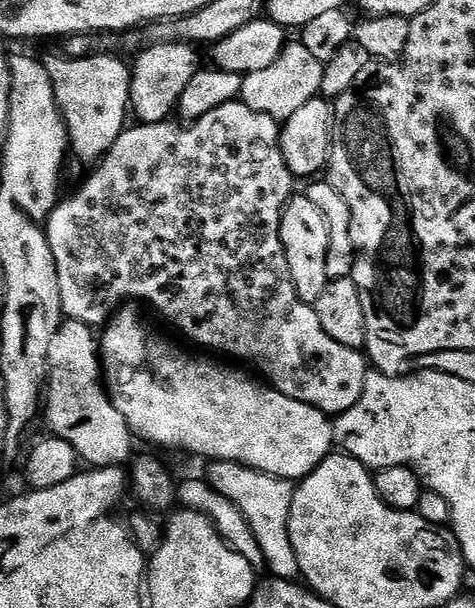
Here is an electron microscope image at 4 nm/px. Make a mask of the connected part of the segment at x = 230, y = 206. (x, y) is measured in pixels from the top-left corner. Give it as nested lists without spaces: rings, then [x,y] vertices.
[[[242,100],[221,103],[219,107],[213,108],[213,110],[208,112],[207,115],[201,116],[197,121],[192,121],[190,124],[180,124],[181,126],[178,126],[178,124],[173,121],[174,120],[144,122],[142,124],[135,124],[135,127],[133,128],[131,126],[130,128],[124,129],[118,140],[116,140],[116,143],[113,144],[111,150],[108,151],[108,153],[102,157],[98,165],[94,167],[96,170],[88,176],[87,183],[85,183],[84,186],[72,196],[72,198],[64,197],[62,201],[50,211],[50,214],[52,213],[51,219],[49,219],[47,225],[45,225],[45,231],[51,241],[53,254],[56,256],[56,264],[60,272],[60,282],[63,285],[64,303],[66,303],[68,307],[83,306],[86,302],[91,306],[116,305],[115,307],[118,307],[120,304],[123,304],[118,304],[118,302],[123,302],[126,298],[139,297],[141,301],[149,302],[151,305],[156,306],[157,309],[161,310],[173,323],[179,326],[180,332],[183,333],[189,341],[196,342],[199,346],[204,346],[204,348],[207,349],[204,351],[218,352],[220,355],[232,354],[235,358],[244,358],[247,362],[256,362],[256,364],[268,374],[268,376],[266,375],[268,379],[288,378],[288,380],[296,386],[294,389],[297,391],[298,397],[310,402],[312,406],[319,407],[319,409],[325,411],[328,416],[344,414],[346,410],[353,408],[353,404],[357,404],[357,400],[361,400],[361,392],[365,392],[365,384],[367,383],[367,376],[369,373],[369,358],[362,349],[361,351],[354,350],[353,347],[346,346],[343,342],[338,342],[338,340],[335,339],[338,337],[336,337],[332,331],[327,329],[320,311],[316,309],[312,303],[300,298],[299,289],[295,287],[295,281],[291,275],[291,265],[287,259],[287,250],[283,247],[283,241],[281,240],[279,233],[281,232],[281,224],[283,223],[283,212],[287,209],[287,203],[290,202],[293,197],[293,191],[291,191],[291,189],[297,185],[297,182],[292,175],[291,169],[285,164],[285,156],[283,155],[283,149],[279,143],[279,136],[281,133],[280,123],[276,121],[272,115],[262,114],[261,111],[254,110]]]

